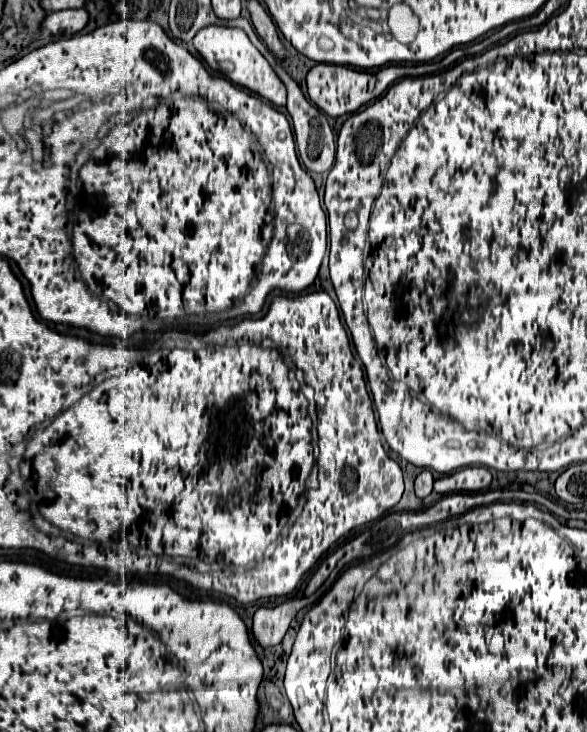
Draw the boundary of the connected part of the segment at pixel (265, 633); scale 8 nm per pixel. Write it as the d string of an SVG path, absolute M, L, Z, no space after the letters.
M282 602L276 608L258 608L252 618L252 636L262 648L278 646L290 628L292 618L298 614L298 602Z

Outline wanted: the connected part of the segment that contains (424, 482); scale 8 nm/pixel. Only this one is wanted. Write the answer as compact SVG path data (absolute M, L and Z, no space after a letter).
M422 470L422 472L416 476L416 496L418 496L418 498L426 498L426 496L432 492L432 484L434 484L432 472L430 472L430 470Z

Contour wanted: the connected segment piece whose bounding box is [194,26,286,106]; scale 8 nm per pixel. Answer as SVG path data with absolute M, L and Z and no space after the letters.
M206 26L204 30L200 30L194 36L194 48L212 70L220 72L224 78L228 78L236 86L242 86L242 88L250 90L252 94L272 102L274 106L284 106L286 104L286 88L284 88L284 84L274 74L268 60L248 40L244 30L226 28L226 26Z

